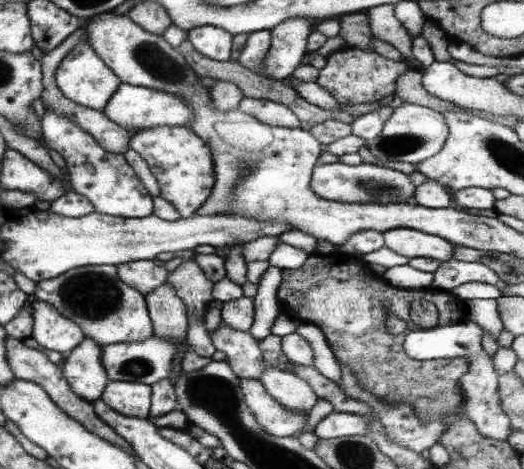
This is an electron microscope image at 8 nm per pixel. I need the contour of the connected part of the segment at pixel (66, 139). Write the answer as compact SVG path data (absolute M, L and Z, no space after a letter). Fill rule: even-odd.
M48 110L42 116L41 131L48 148L62 155L67 163L71 189L88 198L95 212L115 218L145 218L152 215L152 196L124 155L102 149L94 137L66 118Z

